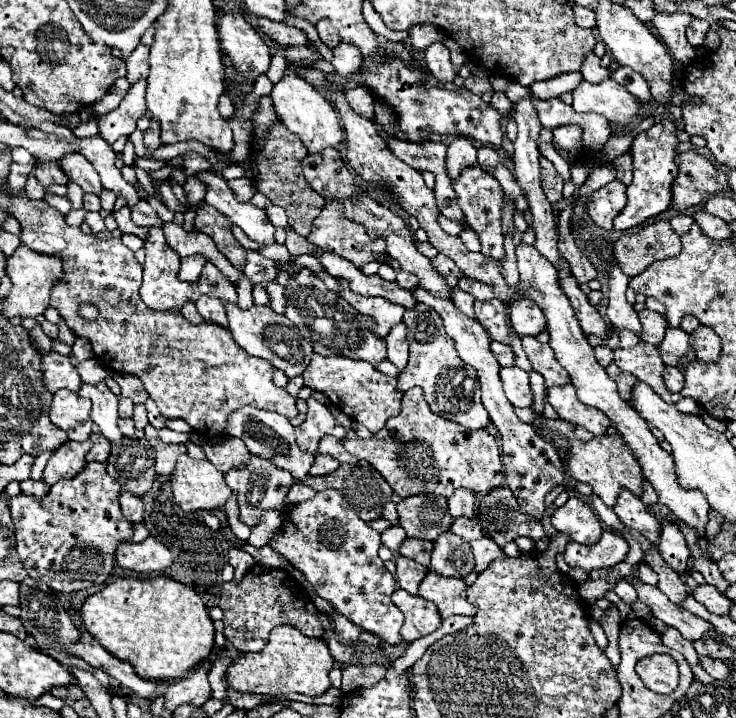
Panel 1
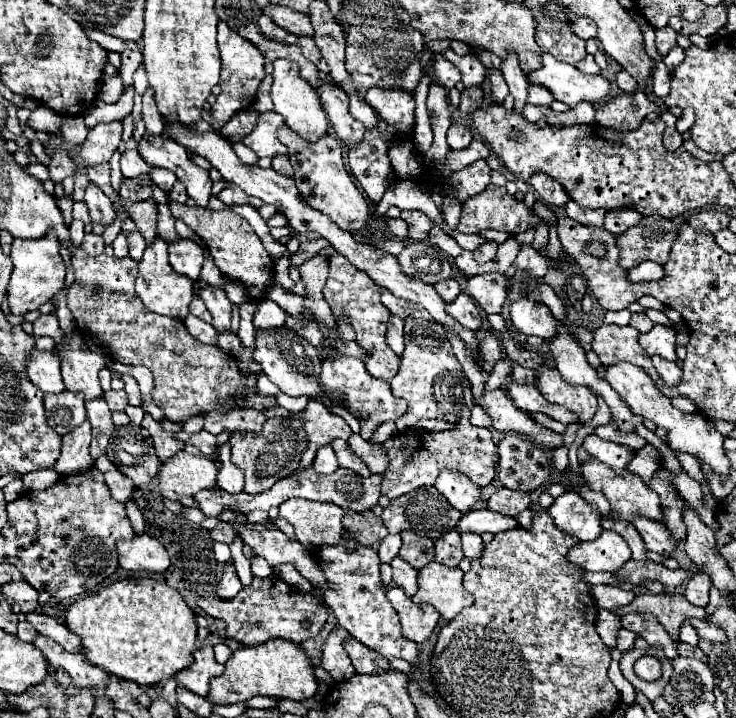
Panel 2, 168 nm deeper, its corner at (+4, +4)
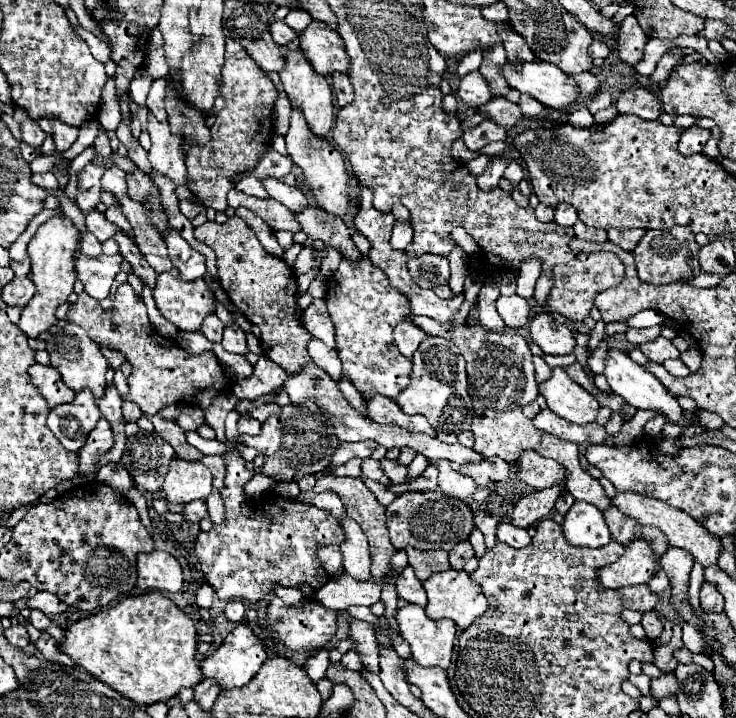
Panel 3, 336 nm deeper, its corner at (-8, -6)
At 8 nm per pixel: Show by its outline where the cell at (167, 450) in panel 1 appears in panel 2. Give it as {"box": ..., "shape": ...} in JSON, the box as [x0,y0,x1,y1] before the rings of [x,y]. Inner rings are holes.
{"box":[142,414,184,462],"shape":[[[150,414],[144,416],[142,426],[150,432],[160,462],[166,462],[168,458],[172,458],[176,452],[180,452],[180,450],[184,448],[184,442],[176,440],[176,436],[174,436],[172,432],[166,432],[166,430],[160,426],[160,422],[156,422]]]}

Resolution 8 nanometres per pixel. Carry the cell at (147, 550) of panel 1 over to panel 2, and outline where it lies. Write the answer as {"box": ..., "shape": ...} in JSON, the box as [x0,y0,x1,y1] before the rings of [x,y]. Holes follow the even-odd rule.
{"box":[116,534,170,574],"shape":[[[140,534],[132,540],[120,540],[116,546],[120,556],[118,560],[124,570],[132,570],[132,572],[148,570],[154,574],[164,574],[170,566],[166,548],[150,534]]]}

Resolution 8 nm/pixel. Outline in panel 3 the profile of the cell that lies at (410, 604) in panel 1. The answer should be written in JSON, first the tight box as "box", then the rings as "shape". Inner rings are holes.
{"box":[396,604,457,668],"shape":[[[406,604],[396,614],[400,636],[410,644],[420,666],[448,668],[455,646],[457,626],[452,620],[430,620],[424,608]]]}

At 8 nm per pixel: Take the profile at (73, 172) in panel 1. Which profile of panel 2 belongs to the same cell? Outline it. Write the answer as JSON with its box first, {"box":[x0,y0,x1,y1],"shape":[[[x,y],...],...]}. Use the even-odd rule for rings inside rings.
{"box":[84,184,116,226],"shape":[[[90,184],[86,188],[86,194],[84,194],[84,202],[90,210],[90,218],[92,222],[96,224],[102,224],[102,226],[110,226],[114,220],[116,220],[116,212],[112,208],[112,200],[94,184]]]}

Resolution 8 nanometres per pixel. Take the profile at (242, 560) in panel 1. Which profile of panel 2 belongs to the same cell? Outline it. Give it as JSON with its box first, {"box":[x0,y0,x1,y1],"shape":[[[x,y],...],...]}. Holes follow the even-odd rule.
{"box":[216,562,242,600],"shape":[[[228,562],[226,570],[224,570],[224,576],[222,576],[222,580],[216,588],[216,596],[222,598],[222,600],[232,600],[240,590],[242,590],[242,584],[236,576],[236,568],[234,568],[232,562]]]}

